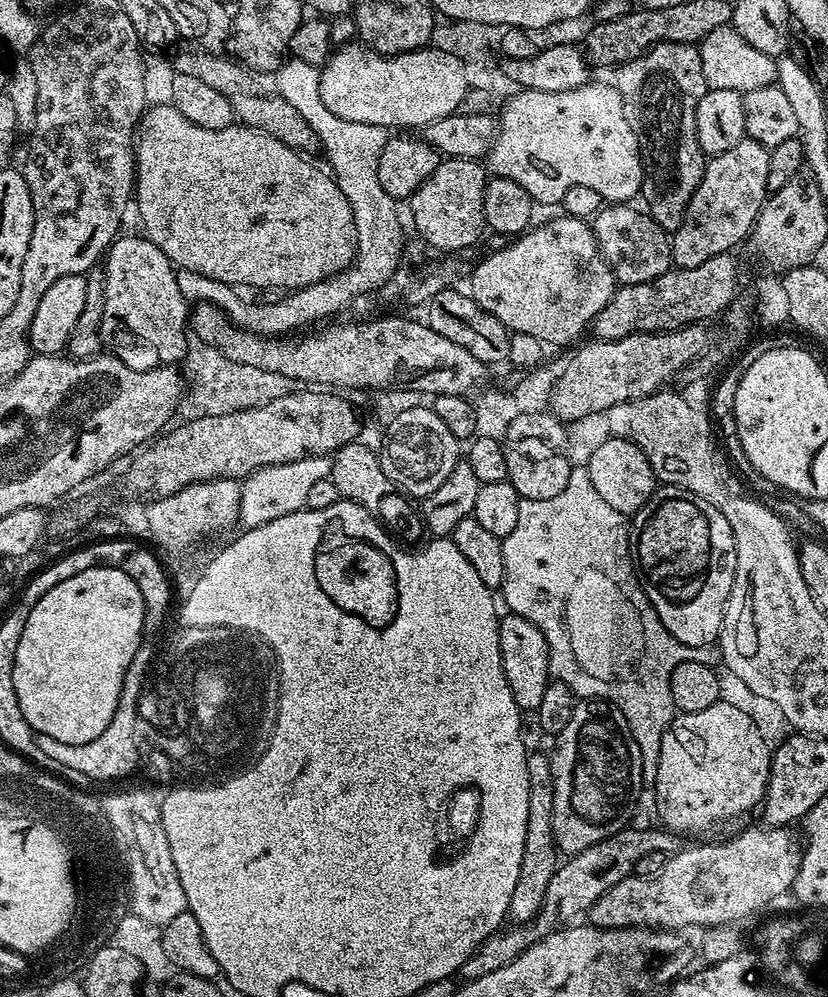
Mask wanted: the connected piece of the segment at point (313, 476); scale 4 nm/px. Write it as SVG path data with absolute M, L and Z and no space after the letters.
M307 456L298 462L286 462L278 466L259 468L243 477L240 484L239 523L245 529L257 528L274 518L301 511L306 505L306 494L317 482L329 479L332 474L332 461L328 456Z

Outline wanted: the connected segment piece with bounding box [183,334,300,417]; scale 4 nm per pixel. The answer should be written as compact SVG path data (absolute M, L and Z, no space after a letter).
M190 334L185 341L183 358L185 377L190 380L186 388L186 404L188 400L189 413L198 417L218 417L219 414L237 412L240 409L264 405L286 394L299 391L300 384L284 374L272 370L261 370L256 366L231 362L225 355L197 335Z

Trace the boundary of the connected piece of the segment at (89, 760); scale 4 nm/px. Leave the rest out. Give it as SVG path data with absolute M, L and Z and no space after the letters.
M135 652L130 666L127 668L126 678L123 679L122 694L119 696L118 706L115 707L113 718L109 726L91 742L70 744L50 738L49 735L39 735L36 744L46 754L49 763L58 764L61 769L74 769L86 774L89 781L108 782L126 777L138 762L138 742L136 740L136 726L138 724L138 702L142 686L146 678L146 670L151 669L154 656L144 656Z

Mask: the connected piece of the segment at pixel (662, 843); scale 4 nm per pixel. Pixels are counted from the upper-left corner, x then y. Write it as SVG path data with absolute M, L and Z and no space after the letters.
M663 826L656 828L623 828L618 834L590 846L586 850L569 855L568 860L557 867L554 878L550 878L550 886L546 886L546 898L542 902L542 910L538 910L535 918L527 924L516 924L495 932L488 940L483 940L480 948L460 968L458 976L461 981L477 980L486 974L500 972L507 964L515 964L516 960L529 950L537 947L541 940L546 940L551 932L567 925L575 916L583 917L589 906L610 886L622 882L622 878L633 875L638 862L646 854L669 854L679 852L682 847L681 837L668 831Z

